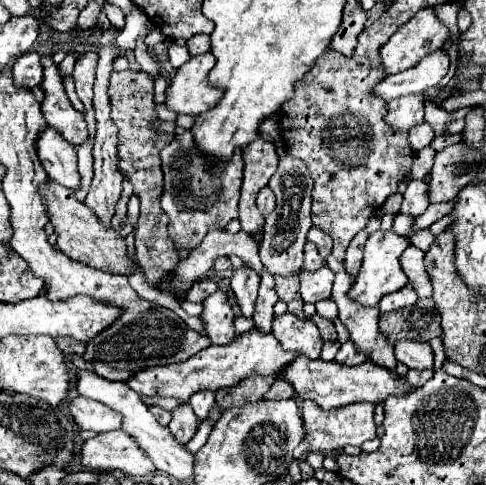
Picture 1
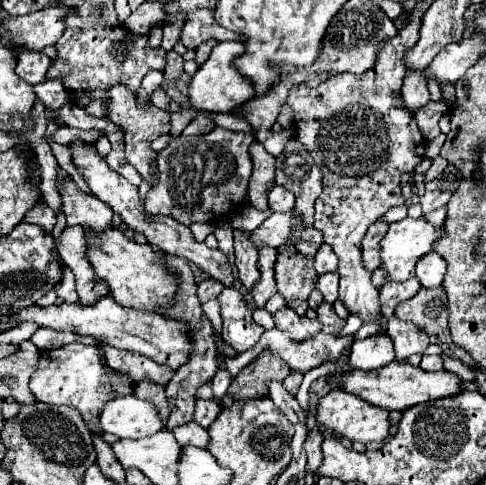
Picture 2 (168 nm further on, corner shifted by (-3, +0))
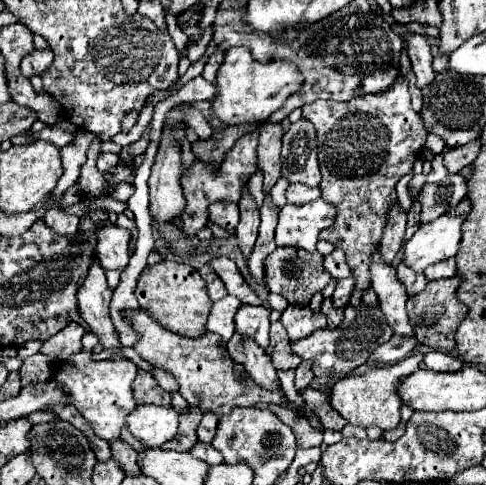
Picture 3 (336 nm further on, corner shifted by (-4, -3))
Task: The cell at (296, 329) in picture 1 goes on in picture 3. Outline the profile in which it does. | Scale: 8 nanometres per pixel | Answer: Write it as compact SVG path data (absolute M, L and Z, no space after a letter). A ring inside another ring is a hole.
M289 305L281 317L283 327L287 329L291 341L309 337L317 329L325 329L327 321L321 311L311 311L307 305Z

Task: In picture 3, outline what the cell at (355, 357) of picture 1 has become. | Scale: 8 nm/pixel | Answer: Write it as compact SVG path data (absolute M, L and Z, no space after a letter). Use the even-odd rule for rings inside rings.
M393 335L391 341L387 341L385 345L379 345L375 349L375 353L367 359L367 365L371 367L379 367L379 365L393 365L399 363L403 359L409 357L409 353L417 347L417 341L413 337L399 337Z

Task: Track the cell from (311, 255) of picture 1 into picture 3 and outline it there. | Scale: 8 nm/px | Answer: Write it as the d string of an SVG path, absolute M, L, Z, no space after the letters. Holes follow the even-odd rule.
M335 249L331 255L325 257L325 269L335 279L343 279L343 277L349 277L351 275L351 269L349 269L349 265L345 261L343 249Z

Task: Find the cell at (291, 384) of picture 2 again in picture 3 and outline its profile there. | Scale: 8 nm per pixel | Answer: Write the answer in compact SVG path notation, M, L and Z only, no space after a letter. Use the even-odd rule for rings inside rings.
M301 361L301 365L297 367L297 375L295 375L295 387L297 389L305 389L309 387L309 383L313 381L313 371L311 371L311 361Z

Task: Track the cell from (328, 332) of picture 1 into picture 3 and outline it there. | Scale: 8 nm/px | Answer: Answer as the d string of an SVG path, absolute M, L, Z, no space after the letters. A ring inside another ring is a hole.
M331 297L323 301L323 307L321 307L321 311L323 311L323 313L325 313L325 317L327 317L329 329L335 329L335 327L341 323L341 319L343 319L343 309L341 309L341 307L339 307L339 309L335 309L335 307L333 307L333 301L331 301Z

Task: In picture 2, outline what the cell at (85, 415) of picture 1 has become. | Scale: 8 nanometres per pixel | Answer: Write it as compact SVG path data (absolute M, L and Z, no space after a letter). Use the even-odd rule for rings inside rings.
M134 394L106 402L100 414L100 428L118 438L144 438L164 428L158 410Z

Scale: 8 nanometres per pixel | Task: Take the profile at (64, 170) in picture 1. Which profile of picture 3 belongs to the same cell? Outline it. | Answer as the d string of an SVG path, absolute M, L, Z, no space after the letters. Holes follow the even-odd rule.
M111 223L101 225L97 229L97 251L99 251L99 265L103 265L105 271L119 269L123 271L129 263L129 239L131 233L125 229L119 229Z

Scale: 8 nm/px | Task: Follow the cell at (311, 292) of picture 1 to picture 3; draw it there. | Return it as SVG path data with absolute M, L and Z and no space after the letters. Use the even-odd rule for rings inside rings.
M347 277L347 279L339 279L337 283L337 289L333 293L333 301L335 301L335 307L345 307L351 299L351 293L355 289L355 279L353 277Z

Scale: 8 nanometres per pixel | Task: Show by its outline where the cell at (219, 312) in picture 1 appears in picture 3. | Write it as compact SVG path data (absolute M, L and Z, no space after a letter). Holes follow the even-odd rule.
M241 305L235 315L235 329L241 335L255 339L261 347L269 345L269 315L271 311L263 305Z

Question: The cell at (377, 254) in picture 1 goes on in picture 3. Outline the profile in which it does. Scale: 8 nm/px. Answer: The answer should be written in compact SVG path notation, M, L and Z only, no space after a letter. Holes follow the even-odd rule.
M443 215L433 223L419 225L417 233L405 245L403 263L415 271L423 271L427 265L455 257L461 243L461 225L465 215Z

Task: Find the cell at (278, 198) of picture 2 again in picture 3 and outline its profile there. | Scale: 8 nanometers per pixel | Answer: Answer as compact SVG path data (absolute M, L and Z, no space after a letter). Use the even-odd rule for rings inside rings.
M293 183L287 189L287 201L295 205L301 205L301 203L307 203L319 197L321 197L321 187L307 187L303 183Z

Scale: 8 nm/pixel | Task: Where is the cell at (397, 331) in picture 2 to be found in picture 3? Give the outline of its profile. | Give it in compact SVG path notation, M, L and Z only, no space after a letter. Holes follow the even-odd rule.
M379 247L375 249L375 257L371 257L371 287L379 297L381 311L387 317L391 329L399 335L413 337L413 329L409 325L409 317L405 311L407 291L399 285L399 277L393 265L383 265L383 257L379 257Z

